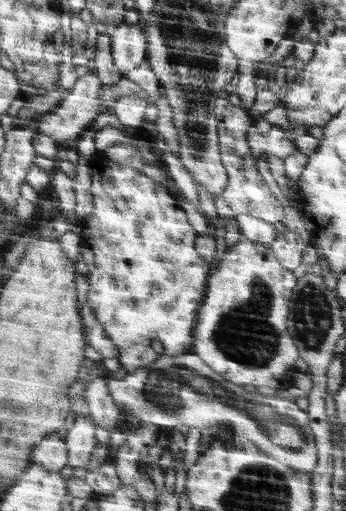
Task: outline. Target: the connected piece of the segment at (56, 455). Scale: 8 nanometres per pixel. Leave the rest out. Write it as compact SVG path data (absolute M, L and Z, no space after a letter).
M58 432L47 435L33 453L33 461L52 471L62 471L70 465L70 448L67 438L61 437Z

